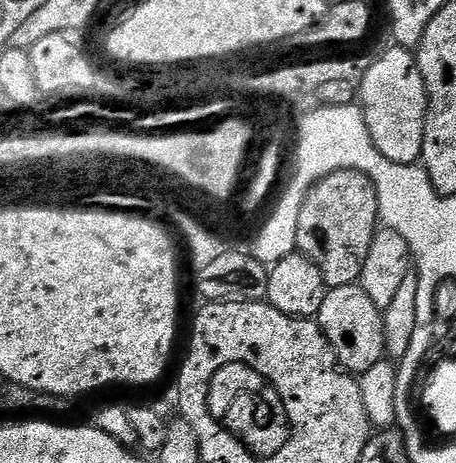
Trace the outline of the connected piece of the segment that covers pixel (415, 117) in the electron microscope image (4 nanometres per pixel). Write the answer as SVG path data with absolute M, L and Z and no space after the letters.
M393 45L362 74L358 102L365 116L374 147L393 163L415 165L423 150L423 130L427 114L427 90L417 57L407 47Z

